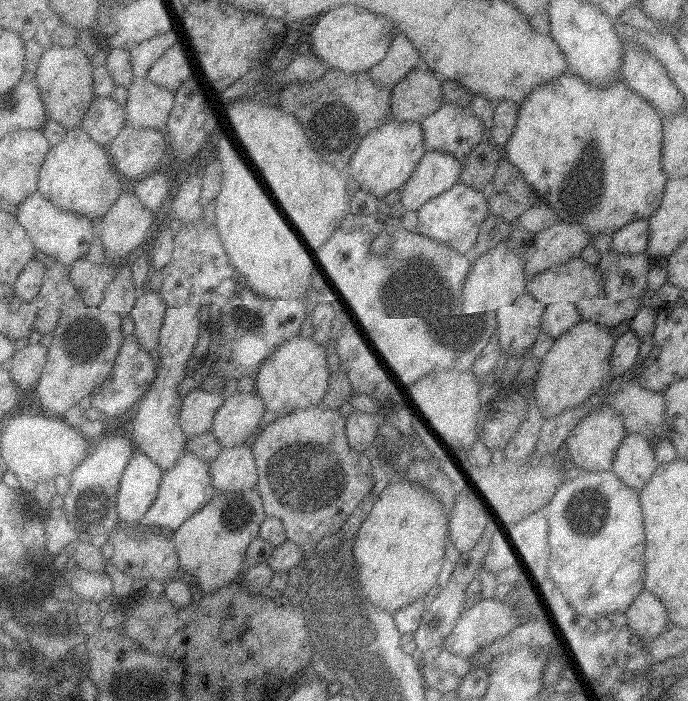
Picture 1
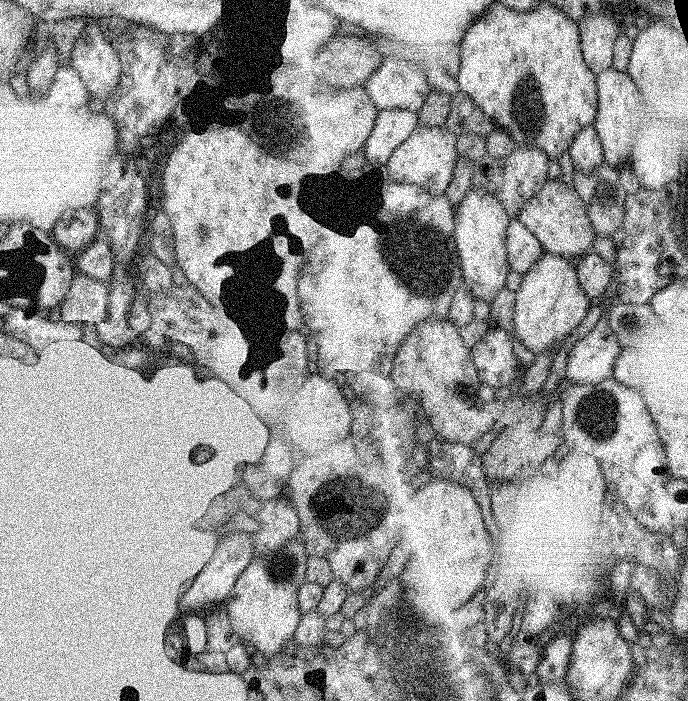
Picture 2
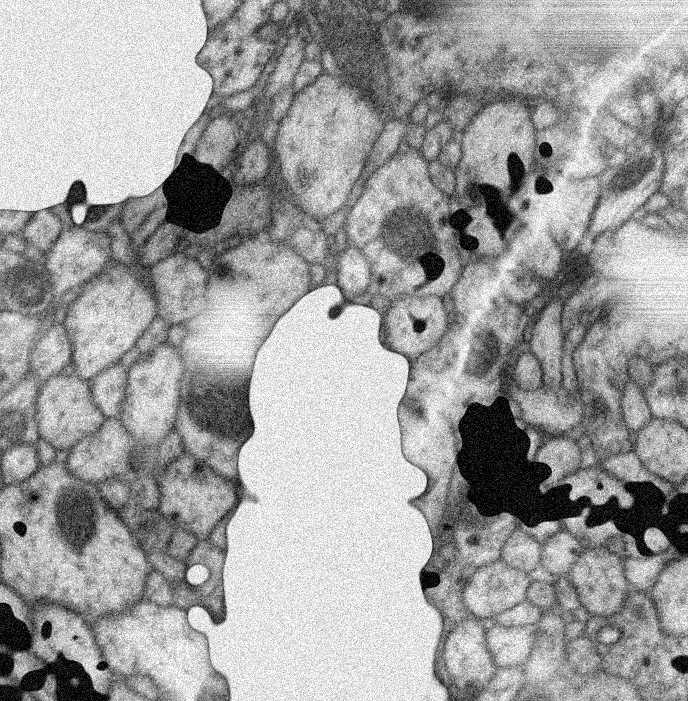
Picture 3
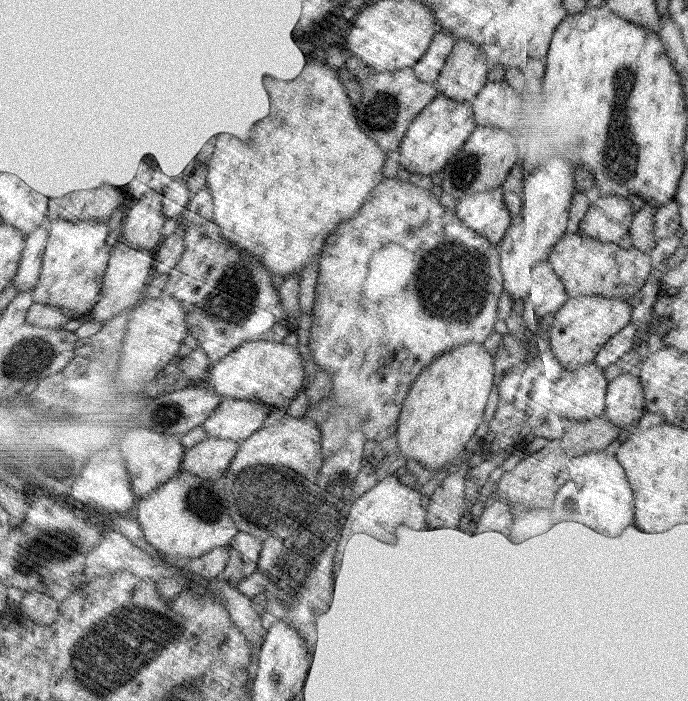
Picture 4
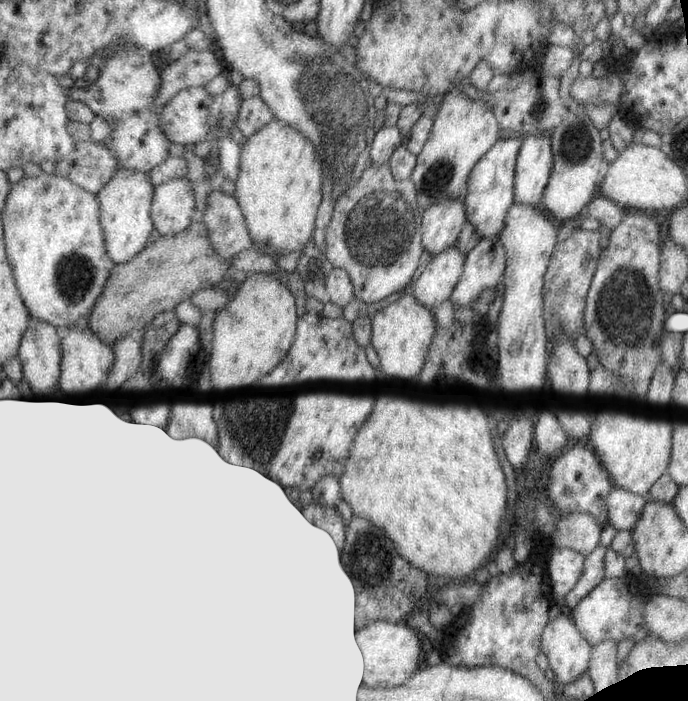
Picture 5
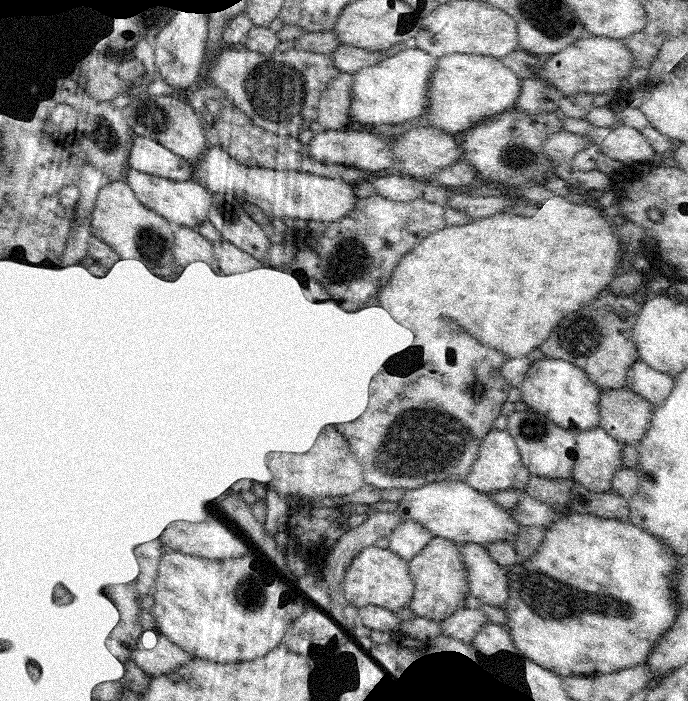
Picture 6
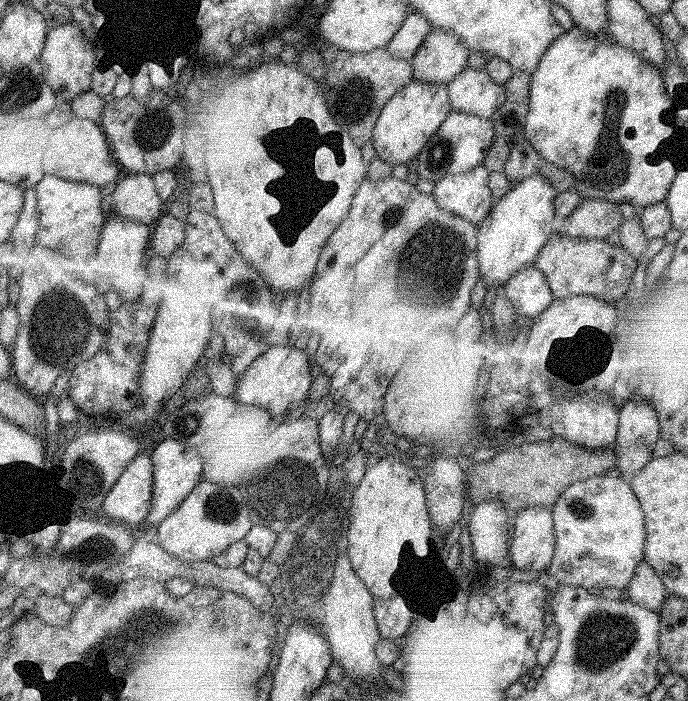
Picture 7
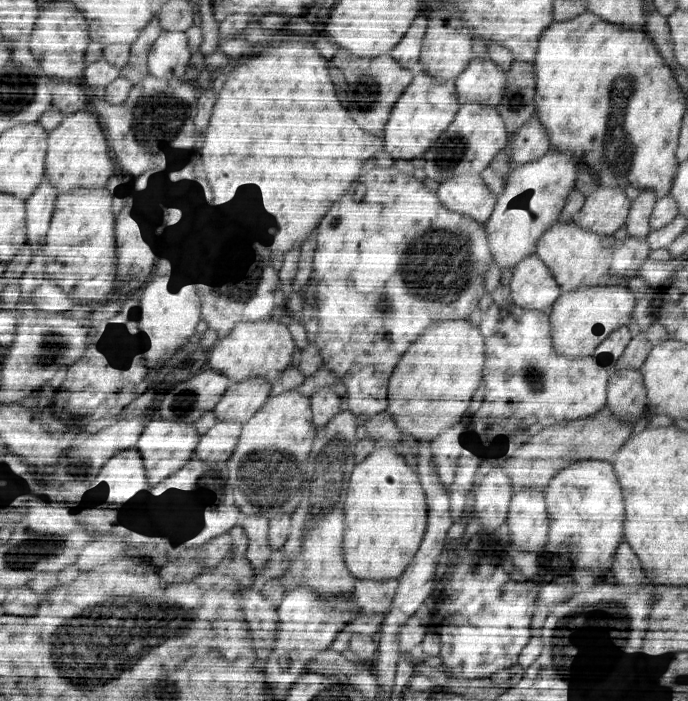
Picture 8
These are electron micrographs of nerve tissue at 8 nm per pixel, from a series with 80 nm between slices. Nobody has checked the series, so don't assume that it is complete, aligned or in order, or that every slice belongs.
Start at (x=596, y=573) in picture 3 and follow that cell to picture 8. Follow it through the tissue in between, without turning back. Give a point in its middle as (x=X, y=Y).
(x=60, y=36)

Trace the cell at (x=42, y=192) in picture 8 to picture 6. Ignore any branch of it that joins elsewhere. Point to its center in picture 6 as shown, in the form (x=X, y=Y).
(x=347, y=59)

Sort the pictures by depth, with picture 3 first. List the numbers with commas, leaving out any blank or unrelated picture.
3, 2, 1, 5, 6, 7, 4, 8

